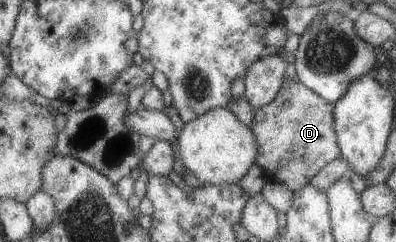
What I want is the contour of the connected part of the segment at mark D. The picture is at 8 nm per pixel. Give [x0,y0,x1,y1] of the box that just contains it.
[251,81,341,193]

